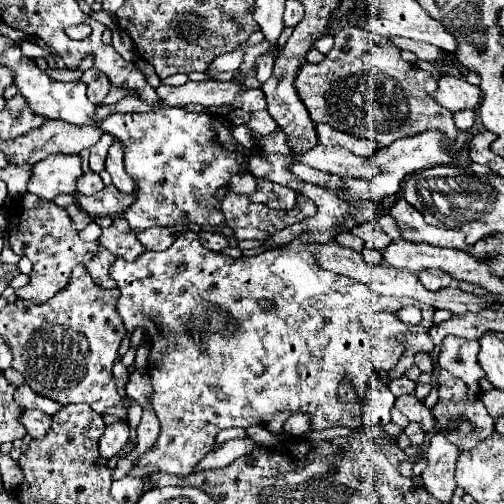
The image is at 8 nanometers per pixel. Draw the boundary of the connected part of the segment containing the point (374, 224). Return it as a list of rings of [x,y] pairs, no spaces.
[[[371,220],[371,222],[365,222],[365,224],[357,226],[357,228],[353,228],[351,234],[359,236],[367,248],[375,248],[375,250],[383,250],[391,242],[389,236],[381,230],[377,220]]]

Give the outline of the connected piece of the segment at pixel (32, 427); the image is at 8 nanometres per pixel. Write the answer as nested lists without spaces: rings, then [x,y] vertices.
[[[25,410],[21,420],[23,420],[23,426],[27,428],[27,434],[33,438],[45,438],[51,428],[51,416],[37,410]]]

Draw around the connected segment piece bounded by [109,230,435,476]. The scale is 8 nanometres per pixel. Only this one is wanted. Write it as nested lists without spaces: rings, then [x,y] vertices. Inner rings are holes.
[[[183,230],[163,252],[145,250],[135,262],[117,258],[111,264],[109,276],[121,290],[117,310],[125,322],[125,328],[129,332],[141,328],[151,346],[149,374],[155,388],[151,406],[161,422],[161,436],[159,448],[155,448],[155,452],[147,452],[147,456],[139,460],[139,466],[153,464],[161,472],[189,476],[213,448],[219,430],[231,426],[265,426],[273,414],[281,410],[307,412],[311,416],[311,430],[335,426],[355,430],[361,426],[361,404],[343,404],[337,398],[339,380],[349,380],[355,384],[355,392],[365,396],[369,376],[391,370],[403,354],[405,344],[397,342],[395,336],[405,332],[427,332],[433,326],[431,318],[435,310],[425,308],[419,324],[405,324],[395,316],[395,312],[411,304],[411,300],[379,296],[377,292],[371,292],[367,284],[359,284],[357,280],[323,270],[319,264],[315,264],[315,258],[311,252],[307,252],[307,248],[309,242],[301,238],[279,250],[267,250],[249,258],[229,258],[203,248],[197,232]],[[179,264],[185,264],[183,272],[177,272]],[[261,298],[273,300],[275,308],[263,312],[259,308]],[[211,306],[225,314],[225,326],[233,326],[233,332],[229,336],[225,332],[209,332],[209,336],[195,338],[195,332],[207,330],[207,310]]]

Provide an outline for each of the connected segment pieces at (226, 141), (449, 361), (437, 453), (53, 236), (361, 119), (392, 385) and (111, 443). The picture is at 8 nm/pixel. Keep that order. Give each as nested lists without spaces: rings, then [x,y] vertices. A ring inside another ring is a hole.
[[[165,108],[147,114],[113,114],[99,124],[125,146],[125,172],[135,180],[135,202],[125,210],[125,220],[133,232],[143,232],[153,226],[197,224],[197,226],[223,226],[221,190],[227,190],[231,176],[249,172],[251,150],[233,138],[235,124],[227,118],[187,112],[185,108]]]
[[[447,336],[441,344],[441,354],[439,354],[439,366],[451,372],[453,376],[461,378],[467,384],[469,392],[475,394],[479,394],[477,380],[483,378],[483,368],[479,368],[477,352],[479,352],[477,340]]]
[[[439,432],[433,436],[427,452],[429,452],[429,468],[421,476],[423,486],[439,502],[451,502],[453,490],[457,488],[455,464],[461,450]]]
[[[23,194],[17,196],[7,208],[7,234],[11,242],[11,250],[19,256],[27,256],[33,264],[29,274],[29,284],[15,290],[15,294],[23,300],[49,300],[63,284],[67,284],[67,276],[75,264],[89,264],[95,256],[99,244],[83,242],[71,224],[71,218],[63,208],[57,208],[53,202],[39,200],[37,196]]]
[[[345,26],[335,36],[335,44],[321,64],[303,62],[295,88],[313,122],[369,138],[379,146],[389,146],[399,138],[415,136],[427,128],[439,128],[447,136],[455,136],[457,132],[453,114],[431,100],[431,92],[437,88],[433,72],[405,62],[395,44],[365,28]]]
[[[401,376],[401,378],[397,378],[397,380],[391,380],[388,387],[395,396],[403,396],[403,394],[415,390],[415,382],[411,382],[409,378]]]
[[[117,422],[105,428],[103,438],[99,440],[99,454],[107,460],[113,458],[129,440],[129,426],[125,422]]]

